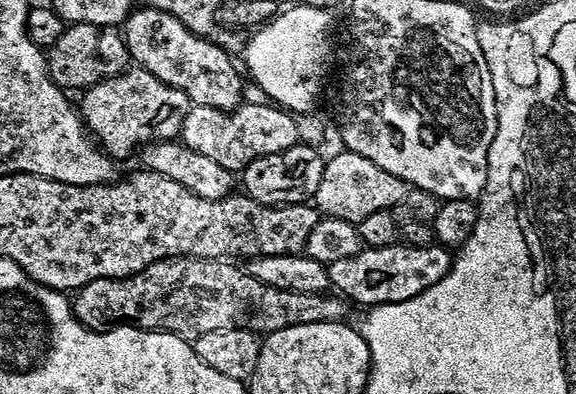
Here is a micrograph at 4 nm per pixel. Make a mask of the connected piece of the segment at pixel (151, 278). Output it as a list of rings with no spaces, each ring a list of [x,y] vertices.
[[[167,257],[150,263],[140,273],[129,277],[107,277],[86,283],[75,290],[71,298],[72,314],[88,329],[103,331],[118,325],[134,325],[138,329],[155,329],[158,333],[173,333],[185,339],[194,339],[198,335],[206,335],[206,331],[222,331],[230,327],[267,335],[295,325],[345,320],[345,302],[339,296],[331,292],[282,291],[278,287],[258,283],[258,279],[248,274],[247,268],[240,266],[239,269],[236,265],[239,264],[228,259],[211,261],[201,257]]]

